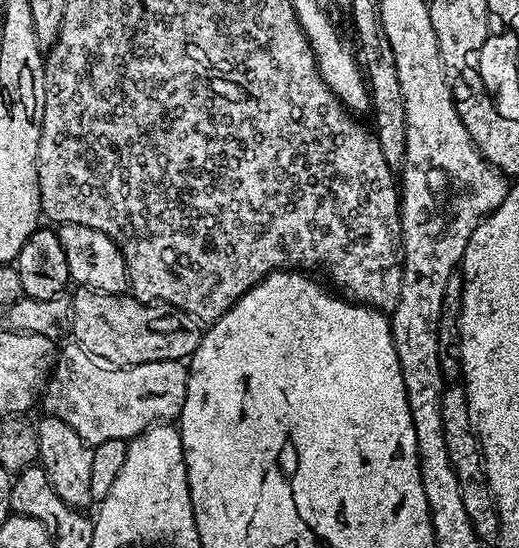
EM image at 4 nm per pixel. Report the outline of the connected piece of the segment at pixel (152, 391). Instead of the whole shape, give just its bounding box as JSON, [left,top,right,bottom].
[39,342,189,446]

